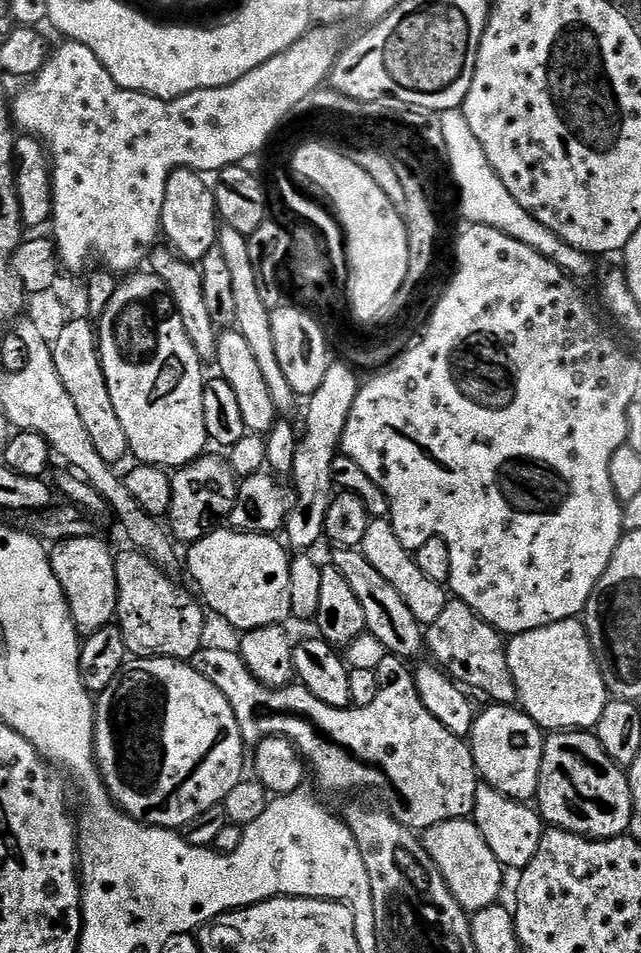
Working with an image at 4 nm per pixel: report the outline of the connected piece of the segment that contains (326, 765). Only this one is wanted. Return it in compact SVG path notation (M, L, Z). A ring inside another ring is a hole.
M201 646L191 658L191 666L198 674L202 674L202 678L206 678L214 686L218 686L218 690L222 690L222 698L226 698L226 702L230 702L230 710L234 710L234 718L238 718L238 730L242 734L245 745L255 746L261 744L267 736L284 736L290 743L296 747L301 756L304 757L305 765L316 775L316 780L328 792L348 792L351 788L373 788L386 805L386 810L398 822L402 822L413 830L423 830L430 826L438 826L438 822L450 822L451 820L469 819L474 810L474 798L478 787L478 773L476 771L476 763L472 757L472 749L461 737L450 734L450 730L446 730L446 726L442 726L442 722L438 722L438 718L434 718L434 714L430 714L430 710L426 710L426 706L422 706L422 698L418 694L418 686L416 678L411 667L407 668L405 661L399 656L385 654L378 669L380 677L380 689L374 697L374 702L370 702L370 706L362 706L361 708L335 708L334 706L326 706L326 702L322 702L318 698L314 698L314 694L310 694L310 690L306 690L299 683L293 682L287 684L285 688L268 688L262 682L258 682L258 678L254 678L254 674L250 674L250 670L246 666L246 662L240 656L239 651L228 648L208 648L209 646Z

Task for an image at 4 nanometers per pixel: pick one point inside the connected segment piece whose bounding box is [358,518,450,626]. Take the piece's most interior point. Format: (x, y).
(396, 563)

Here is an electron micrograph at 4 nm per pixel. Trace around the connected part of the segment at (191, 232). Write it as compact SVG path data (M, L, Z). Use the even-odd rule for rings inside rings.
M179 168L172 172L166 182L166 202L162 202L160 226L163 239L173 252L182 260L198 262L206 258L211 248L218 244L218 213L216 194L203 175L191 172L188 168Z

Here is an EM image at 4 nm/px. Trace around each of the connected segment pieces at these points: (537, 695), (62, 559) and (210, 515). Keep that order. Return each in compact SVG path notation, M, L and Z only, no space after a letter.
M573 618L542 626L538 630L523 632L507 641L510 674L514 674L514 686L519 707L545 733L574 732L595 729L602 710L606 710L610 693L604 675L600 673L600 663L590 646L588 632L583 619Z
M93 534L86 538L70 538L51 549L52 569L66 594L70 614L77 632L85 637L93 636L107 624L116 620L118 606L118 578L116 556Z
M205 454L200 459L184 468L177 468L171 473L172 497L170 510L166 517L167 527L177 541L191 546L197 544L206 534L215 532L231 517L236 505L238 477L223 455Z

